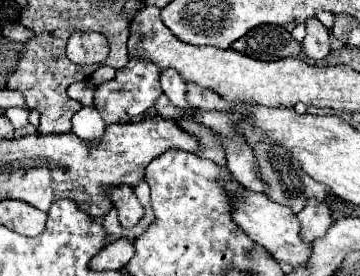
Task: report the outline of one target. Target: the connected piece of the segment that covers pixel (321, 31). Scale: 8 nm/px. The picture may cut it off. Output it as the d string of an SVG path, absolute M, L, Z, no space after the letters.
M309 18L305 24L307 36L301 42L305 56L311 60L323 60L329 54L329 30L317 18Z

